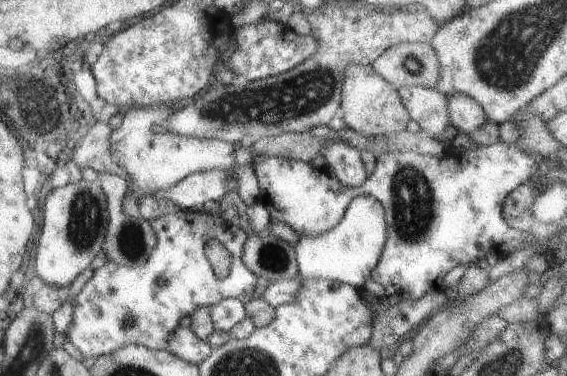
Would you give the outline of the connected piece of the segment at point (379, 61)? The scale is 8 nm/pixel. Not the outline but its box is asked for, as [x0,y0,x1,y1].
[369,42,439,88]

